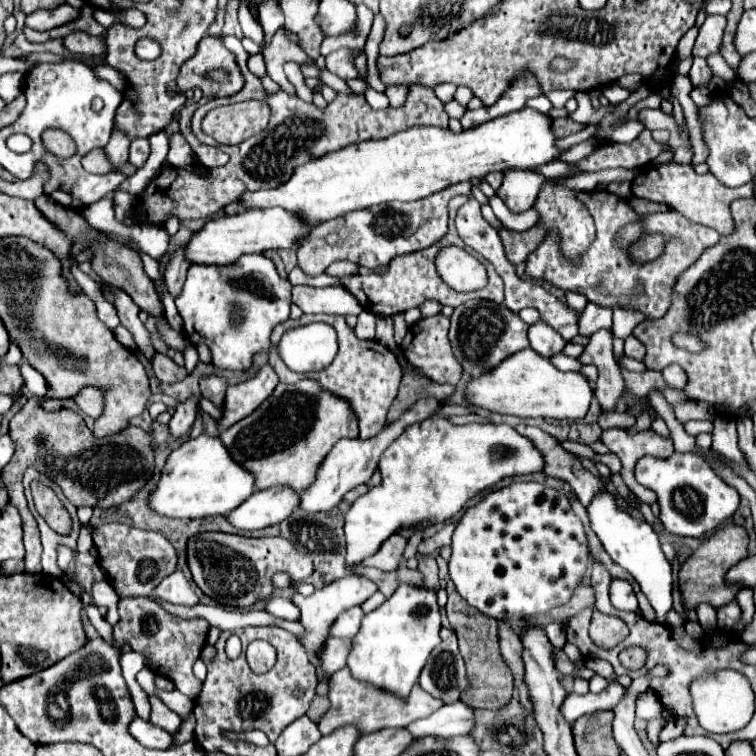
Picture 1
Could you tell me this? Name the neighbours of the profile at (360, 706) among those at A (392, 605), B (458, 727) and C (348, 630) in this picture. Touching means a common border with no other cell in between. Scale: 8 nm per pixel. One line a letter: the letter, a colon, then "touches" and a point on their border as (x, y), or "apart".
A: touches (379, 686)
B: touches (425, 716)
C: apart

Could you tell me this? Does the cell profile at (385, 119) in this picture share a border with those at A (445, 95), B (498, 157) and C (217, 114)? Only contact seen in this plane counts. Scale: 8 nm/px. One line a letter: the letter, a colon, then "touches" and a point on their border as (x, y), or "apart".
A: touches (437, 96)
B: touches (342, 148)
C: touches (234, 103)

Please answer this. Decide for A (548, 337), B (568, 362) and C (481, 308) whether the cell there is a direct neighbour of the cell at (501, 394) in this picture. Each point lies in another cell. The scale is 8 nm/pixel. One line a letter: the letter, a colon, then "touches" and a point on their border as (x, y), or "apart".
A: touches (538, 352)
B: touches (561, 368)
C: touches (500, 363)

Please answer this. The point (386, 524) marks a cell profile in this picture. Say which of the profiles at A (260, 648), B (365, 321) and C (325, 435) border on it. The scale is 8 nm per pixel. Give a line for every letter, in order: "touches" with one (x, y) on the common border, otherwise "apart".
A: apart
B: apart
C: apart

